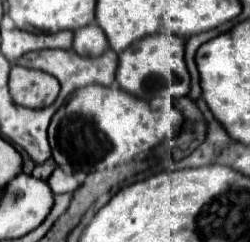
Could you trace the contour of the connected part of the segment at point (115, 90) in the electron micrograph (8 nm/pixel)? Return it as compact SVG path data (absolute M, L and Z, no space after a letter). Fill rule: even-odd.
M116 85L82 87L50 123L48 139L52 145L52 157L60 167L70 165L72 171L86 173L128 163L158 143L152 119L156 119L156 111L152 111L146 101L134 99L134 95Z

